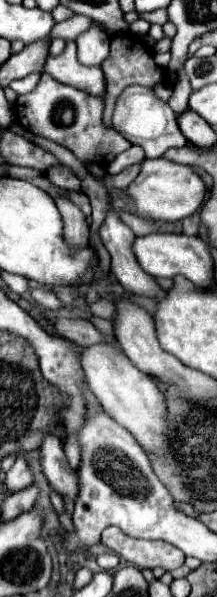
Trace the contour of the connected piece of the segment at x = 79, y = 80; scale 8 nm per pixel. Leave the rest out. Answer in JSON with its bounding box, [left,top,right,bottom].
[44,41,106,97]

